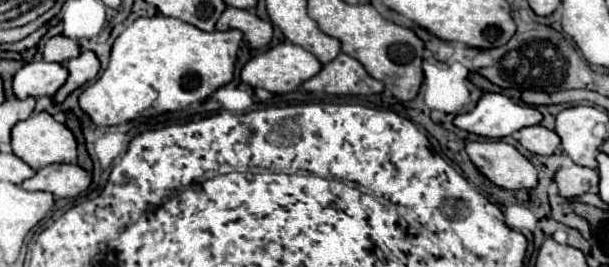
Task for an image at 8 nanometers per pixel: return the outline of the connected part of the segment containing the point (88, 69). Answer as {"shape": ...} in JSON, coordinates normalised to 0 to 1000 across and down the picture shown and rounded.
{"shape":[[[136,191],[130,213],[110,228],[110,258],[113,258],[113,296],[90,348],[90,363],[87,363],[90,393],[100,393],[113,348],[120,348],[123,333],[136,326],[149,296],[156,296],[156,281],[163,273],[163,221],[156,213],[153,191]]]}

